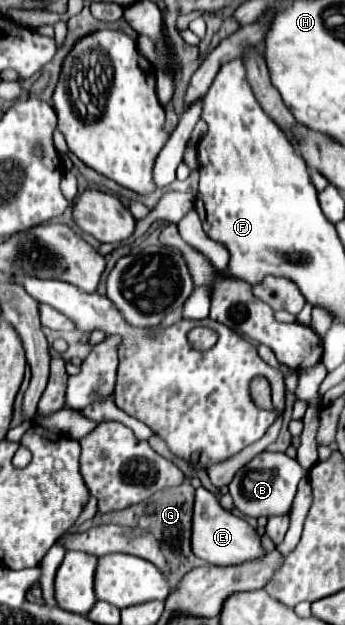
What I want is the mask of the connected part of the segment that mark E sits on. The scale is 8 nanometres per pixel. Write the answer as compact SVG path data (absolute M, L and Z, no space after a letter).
M199 487L195 491L195 507L193 507L193 527L191 527L191 549L195 555L211 565L239 565L251 559L263 557L263 547L259 541L259 535L255 529L241 517L233 515L231 511L225 511L219 505L219 499L207 491L205 487Z

